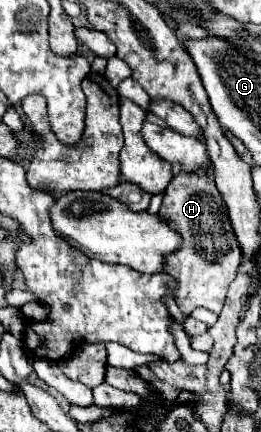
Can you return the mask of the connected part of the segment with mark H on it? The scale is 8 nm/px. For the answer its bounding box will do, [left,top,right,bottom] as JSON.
[160,173,242,314]

